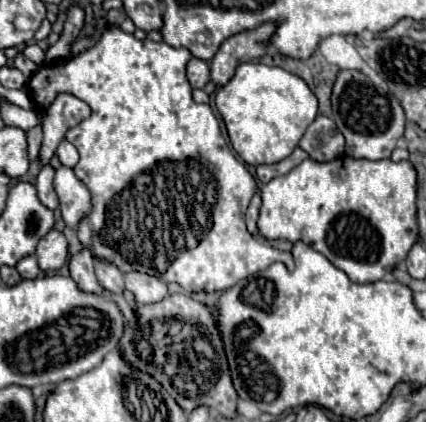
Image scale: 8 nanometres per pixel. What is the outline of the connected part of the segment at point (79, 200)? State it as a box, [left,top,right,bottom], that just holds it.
[53,167,91,229]

